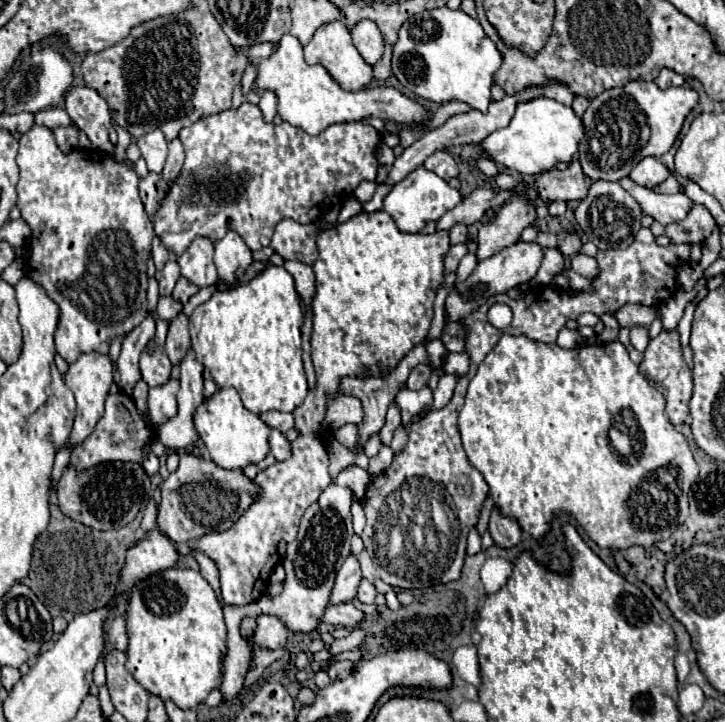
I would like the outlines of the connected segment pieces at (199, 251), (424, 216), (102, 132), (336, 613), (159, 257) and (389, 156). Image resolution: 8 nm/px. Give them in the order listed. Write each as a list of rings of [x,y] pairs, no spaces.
[[[204,237],[194,239],[190,247],[176,259],[182,269],[182,277],[186,277],[198,287],[214,285],[218,281],[218,273],[216,273],[212,255],[214,255],[212,241]]]
[[[424,167],[414,169],[406,181],[394,185],[394,189],[384,197],[384,211],[390,213],[396,227],[402,233],[418,233],[430,221],[438,221],[446,211],[454,207],[454,189],[440,179],[436,173],[426,171]]]
[[[72,87],[64,97],[64,108],[70,119],[90,137],[94,149],[113,151],[109,139],[112,117],[103,97],[88,87]]]
[[[340,603],[340,605],[328,605],[322,621],[330,625],[342,625],[342,627],[356,627],[364,619],[364,613],[354,607],[352,603]]]
[[[154,237],[154,241],[152,241],[152,261],[154,261],[156,271],[160,271],[168,259],[170,259],[170,253],[162,245],[162,241],[158,237]]]
[[[382,142],[377,150],[377,159],[381,165],[392,166],[396,157],[394,156],[393,149]]]

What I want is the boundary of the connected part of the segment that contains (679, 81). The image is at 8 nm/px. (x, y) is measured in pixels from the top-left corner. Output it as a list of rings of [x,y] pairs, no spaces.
[[[662,69],[660,75],[654,79],[654,83],[660,87],[660,89],[668,89],[668,87],[678,87],[678,85],[684,85],[684,77],[676,71],[670,71],[670,69]]]

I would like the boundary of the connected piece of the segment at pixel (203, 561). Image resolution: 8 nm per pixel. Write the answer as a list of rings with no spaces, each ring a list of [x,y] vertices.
[[[186,547],[184,549],[186,553],[190,553],[198,563],[200,563],[200,573],[202,573],[202,577],[212,585],[212,589],[218,593],[218,599],[222,601],[222,597],[220,597],[220,581],[218,581],[218,569],[216,569],[216,563],[212,561],[212,559],[208,559],[208,557],[204,557],[204,553],[196,553],[192,547]]]

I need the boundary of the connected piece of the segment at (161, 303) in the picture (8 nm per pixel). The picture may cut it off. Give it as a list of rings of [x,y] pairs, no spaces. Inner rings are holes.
[[[160,297],[160,299],[158,299],[158,309],[156,309],[156,313],[158,313],[160,319],[172,321],[180,311],[182,311],[182,303],[174,301],[172,297]]]

